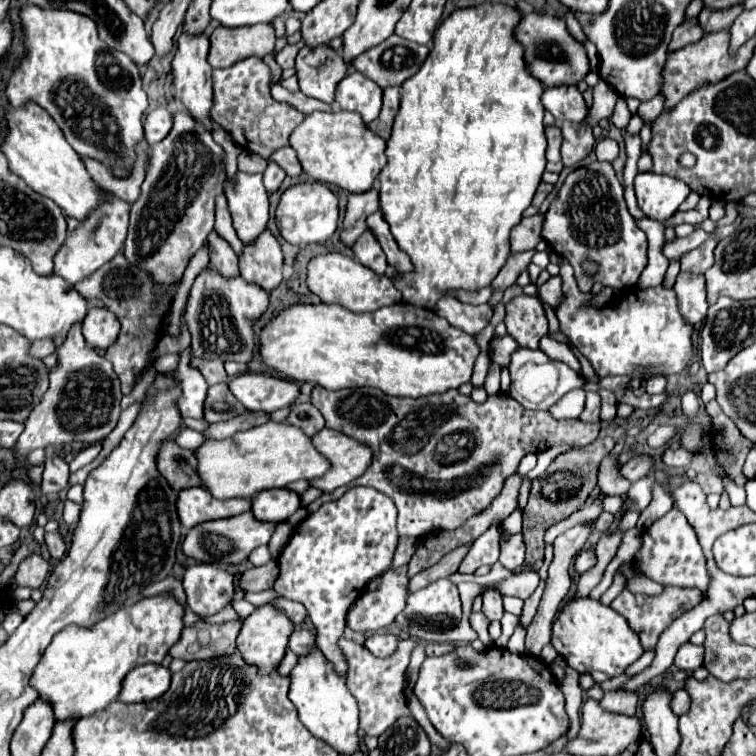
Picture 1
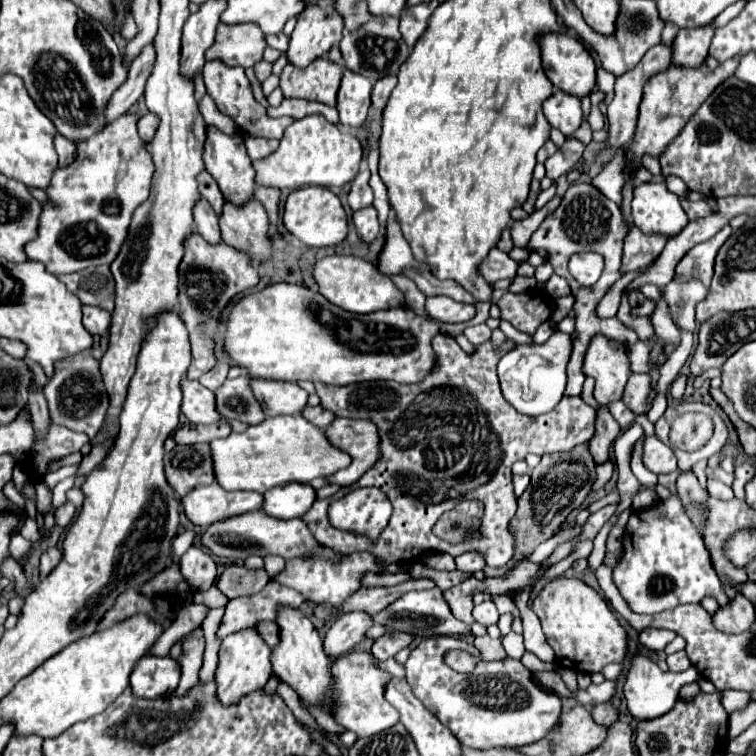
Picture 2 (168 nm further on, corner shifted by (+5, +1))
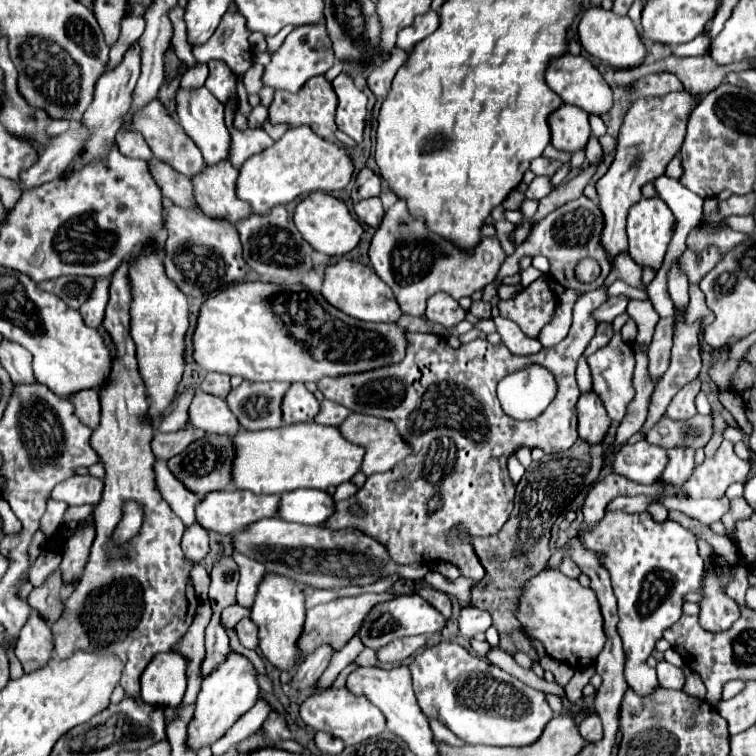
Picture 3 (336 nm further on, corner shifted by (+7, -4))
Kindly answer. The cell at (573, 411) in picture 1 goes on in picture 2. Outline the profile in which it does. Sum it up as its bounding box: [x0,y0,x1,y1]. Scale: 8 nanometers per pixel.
[528,183,638,397]

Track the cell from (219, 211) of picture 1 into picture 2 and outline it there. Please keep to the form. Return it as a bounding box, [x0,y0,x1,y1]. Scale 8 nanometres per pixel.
[198,171,224,215]

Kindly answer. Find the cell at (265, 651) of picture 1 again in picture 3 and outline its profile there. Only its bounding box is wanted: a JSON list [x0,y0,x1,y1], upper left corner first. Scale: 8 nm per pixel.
[186,652,258,752]

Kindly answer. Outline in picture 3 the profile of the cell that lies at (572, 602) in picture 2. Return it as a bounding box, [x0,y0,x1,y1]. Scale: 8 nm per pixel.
[516,568,606,668]

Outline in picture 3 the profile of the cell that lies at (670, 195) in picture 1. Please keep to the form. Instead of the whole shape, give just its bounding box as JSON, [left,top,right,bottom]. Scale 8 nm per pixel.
[628,196,674,272]

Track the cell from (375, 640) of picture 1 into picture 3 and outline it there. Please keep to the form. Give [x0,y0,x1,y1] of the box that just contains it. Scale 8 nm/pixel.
[376,636,426,662]

